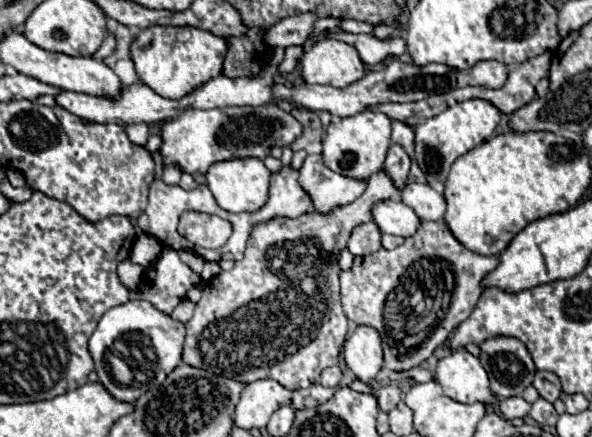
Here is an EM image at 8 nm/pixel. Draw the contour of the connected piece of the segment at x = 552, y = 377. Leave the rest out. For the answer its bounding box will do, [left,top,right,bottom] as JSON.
[534,370,562,402]

